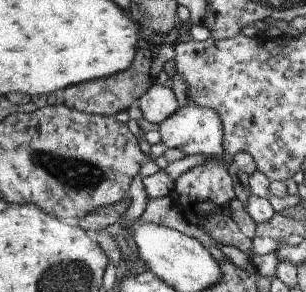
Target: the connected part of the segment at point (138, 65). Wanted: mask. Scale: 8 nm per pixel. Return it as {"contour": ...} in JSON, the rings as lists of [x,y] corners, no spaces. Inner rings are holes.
{"contour":[[[141,44],[133,63],[125,72],[119,72],[106,78],[89,80],[82,84],[70,85],[69,88],[65,88],[59,93],[60,102],[71,109],[86,114],[101,114],[102,116],[115,116],[120,111],[128,110],[151,87],[151,77],[149,77],[151,57],[153,57],[153,52]]]}

